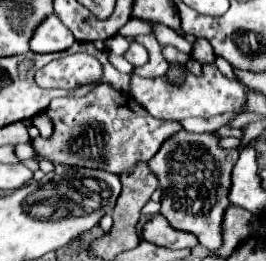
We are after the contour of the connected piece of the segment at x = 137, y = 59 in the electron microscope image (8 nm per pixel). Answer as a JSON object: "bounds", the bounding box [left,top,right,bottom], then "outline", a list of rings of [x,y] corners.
{"bounds":[125,42,148,67],"outline":[[[132,42],[125,54],[125,58],[133,67],[141,67],[148,62],[148,52],[146,52],[146,48],[144,48],[144,46],[140,46],[140,44]]]}

